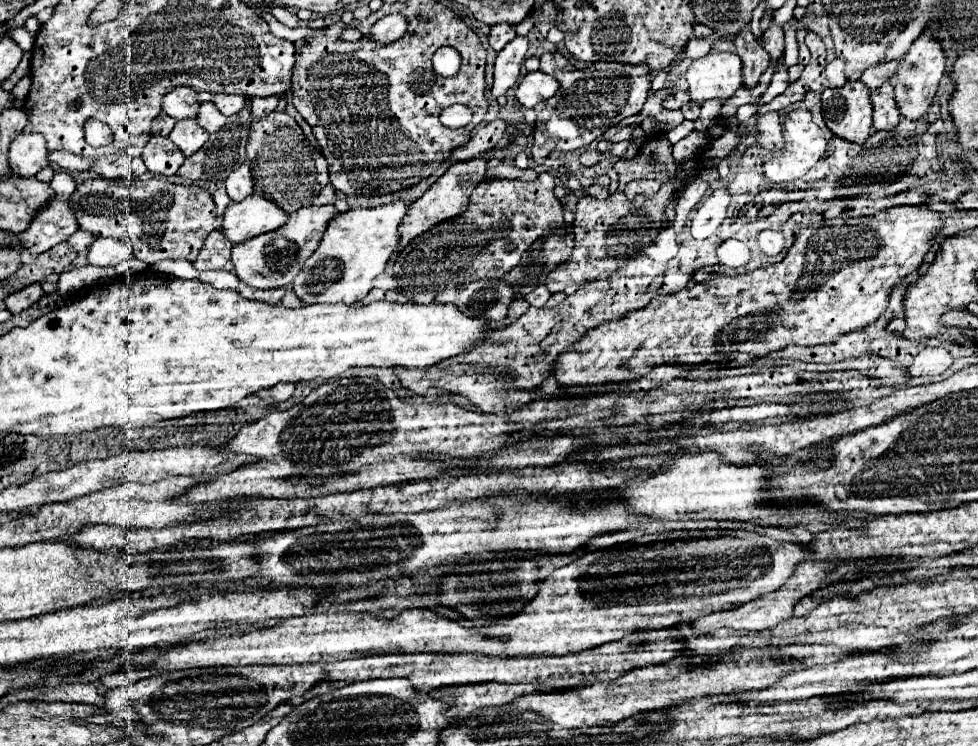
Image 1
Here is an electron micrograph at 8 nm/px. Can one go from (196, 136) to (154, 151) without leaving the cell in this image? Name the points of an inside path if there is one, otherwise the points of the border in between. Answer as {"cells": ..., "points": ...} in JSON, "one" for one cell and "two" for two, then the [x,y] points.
{"cells":"two","points":[[168,136],[172,140],[172,143],[175,143],[176,147],[179,147],[180,151],[184,152],[184,155],[187,158]]}

